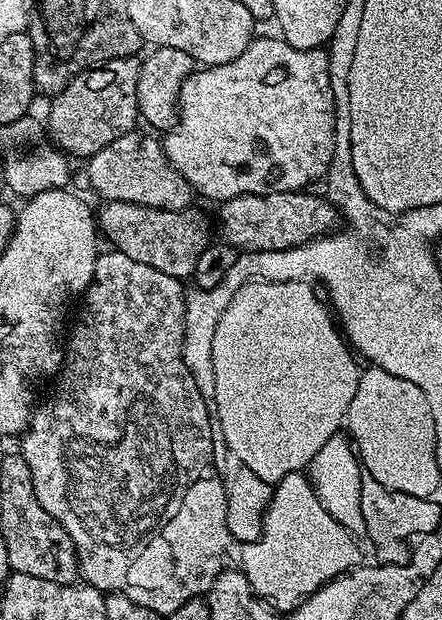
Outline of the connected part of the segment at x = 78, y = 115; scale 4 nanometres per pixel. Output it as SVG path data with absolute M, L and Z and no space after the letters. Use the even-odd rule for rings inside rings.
M134 56L115 58L103 66L83 70L66 83L62 92L51 99L48 126L46 122L46 134L48 130L57 151L73 159L87 160L102 152L106 144L114 144L118 136L126 136L137 129L136 122L141 121L138 108L140 63Z

